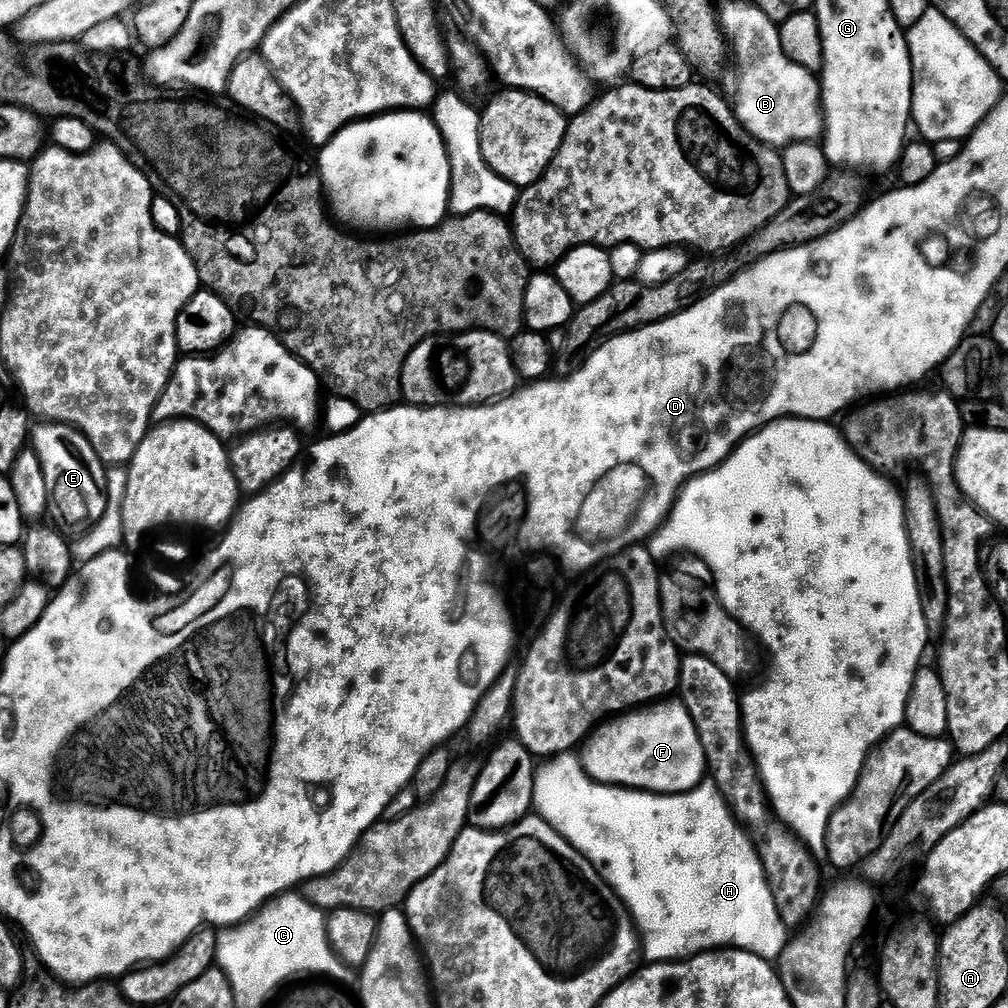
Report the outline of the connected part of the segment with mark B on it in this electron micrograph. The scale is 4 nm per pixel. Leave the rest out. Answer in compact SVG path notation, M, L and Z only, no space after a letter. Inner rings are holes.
M755 3L728 4L718 19L740 67L734 111L745 133L777 150L791 144L816 142L824 135L822 84L813 73L794 62L782 50L777 21L771 20Z

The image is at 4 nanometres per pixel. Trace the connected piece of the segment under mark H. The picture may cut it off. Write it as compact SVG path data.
M565 754L545 759L536 769L536 785L534 786L534 808L541 820L545 820L559 836L564 836L589 862L600 871L600 877L612 885L616 895L624 901L632 913L636 927L642 936L642 956L648 962L675 962L690 956L698 956L702 952L723 950L729 946L741 948L744 952L752 952L756 956L769 962L779 961L783 950L790 941L790 930L782 922L772 897L768 880L764 876L764 869L760 866L760 857L756 855L755 847L750 843L747 831L732 815L720 789L715 783L705 782L697 786L692 792L679 794L657 794L642 792L634 788L621 788L610 784L597 784L584 770L581 757L576 754Z

